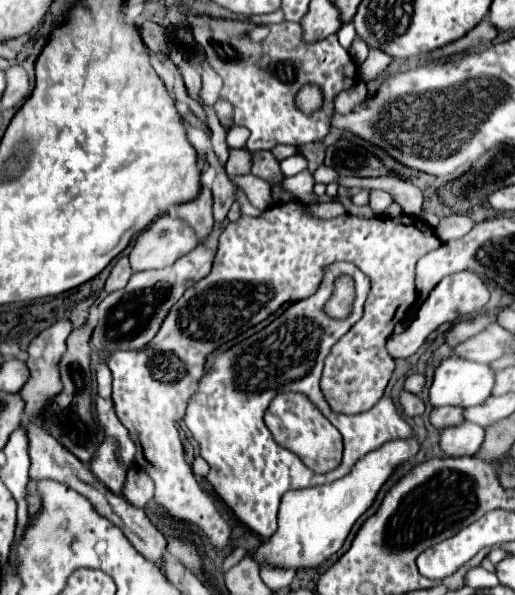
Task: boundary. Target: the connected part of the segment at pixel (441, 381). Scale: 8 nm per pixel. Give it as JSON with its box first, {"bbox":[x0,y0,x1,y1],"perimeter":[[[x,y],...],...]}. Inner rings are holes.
{"bbox":[430,357,494,407],"perimeter":[[[448,357],[444,359],[434,373],[434,381],[430,387],[430,403],[432,407],[474,407],[484,403],[490,397],[490,391],[494,387],[494,371],[486,363],[472,363],[460,357]]]}

